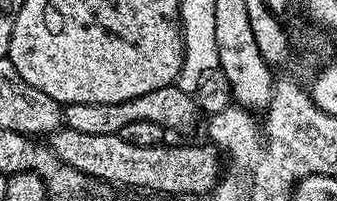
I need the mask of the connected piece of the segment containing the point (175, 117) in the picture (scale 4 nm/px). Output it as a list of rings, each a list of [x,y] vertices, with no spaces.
[[[173,85],[157,87],[157,91],[149,91],[149,95],[137,95],[137,99],[125,99],[125,103],[69,103],[63,106],[63,125],[73,131],[82,131],[88,135],[113,135],[121,131],[129,123],[141,123],[141,119],[149,119],[149,123],[157,123],[165,131],[171,129],[187,129],[195,121],[195,100],[192,94],[181,91]]]

